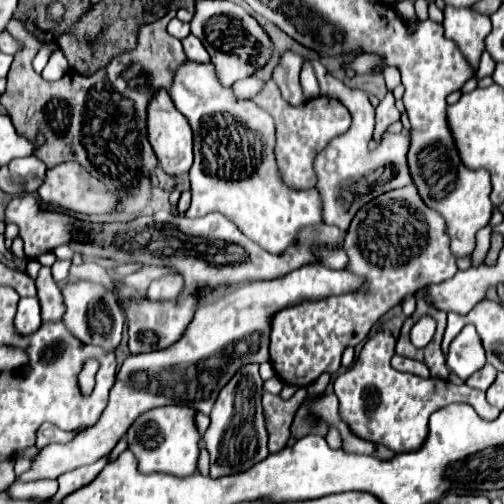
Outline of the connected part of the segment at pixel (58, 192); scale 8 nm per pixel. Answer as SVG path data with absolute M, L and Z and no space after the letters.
M65 162L55 168L49 168L45 174L45 180L37 192L45 204L61 206L61 208L77 212L77 214L103 214L103 212L111 212L115 208L115 196L107 188L103 188L103 184L99 180L95 180L77 162Z

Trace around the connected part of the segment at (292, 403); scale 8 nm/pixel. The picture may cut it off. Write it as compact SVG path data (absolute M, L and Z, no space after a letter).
M299 390L291 400L283 400L281 396L269 392L263 394L263 412L267 420L267 432L269 432L269 452L279 452L287 446L289 428L299 404L301 404Z

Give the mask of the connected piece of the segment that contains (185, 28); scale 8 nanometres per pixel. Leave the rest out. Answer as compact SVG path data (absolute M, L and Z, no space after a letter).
M173 18L169 22L169 34L175 36L175 38L179 38L179 40L183 40L183 38L187 38L191 34L191 30L189 30L189 24L181 22L179 18Z

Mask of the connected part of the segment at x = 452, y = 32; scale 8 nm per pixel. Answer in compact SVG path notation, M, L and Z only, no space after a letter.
M445 6L445 20L443 20L445 36L461 48L465 58L477 68L481 52L485 50L485 36L491 32L491 20L485 14L475 12L471 6L467 8L451 8Z

